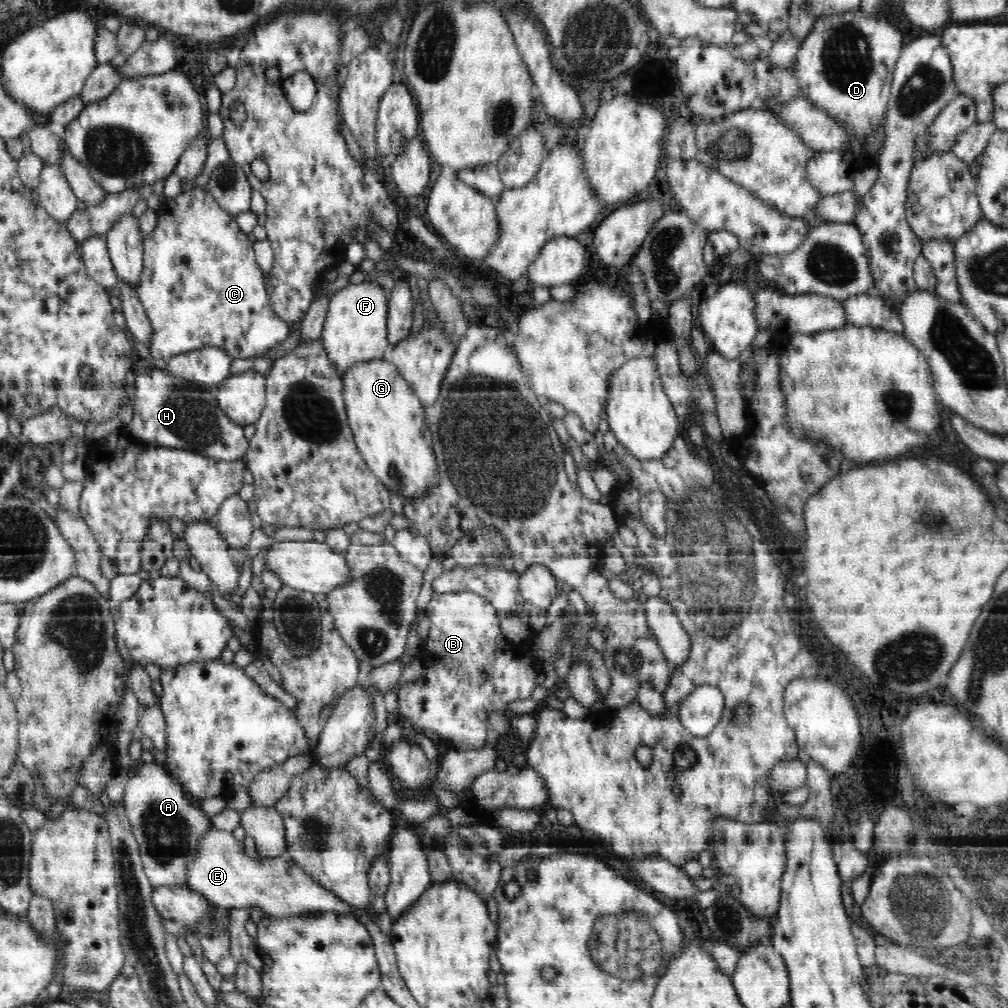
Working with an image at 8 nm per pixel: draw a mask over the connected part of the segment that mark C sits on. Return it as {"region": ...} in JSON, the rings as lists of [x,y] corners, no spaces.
{"region":[[[194,186],[185,187],[175,198],[165,198],[156,213],[158,216],[157,225],[152,232],[144,237],[144,264],[135,288],[152,325],[151,339],[149,342],[152,362],[161,363],[166,358],[175,354],[190,352],[206,345],[214,345],[226,349],[230,353],[232,360],[235,358],[247,359],[248,357],[267,358],[268,352],[290,334],[293,326],[282,320],[274,312],[272,303],[270,303],[270,297],[268,297],[268,291],[266,291],[265,274],[255,259],[253,242],[248,240],[248,235],[245,232],[242,232],[242,229],[235,220],[235,216],[223,210],[208,191]]]}

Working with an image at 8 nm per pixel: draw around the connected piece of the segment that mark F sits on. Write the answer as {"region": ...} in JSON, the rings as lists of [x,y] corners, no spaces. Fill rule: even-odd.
{"region":[[[374,281],[348,283],[331,296],[320,338],[330,361],[334,363],[341,377],[356,363],[384,356],[385,350],[390,347],[386,325],[388,308],[386,292]]]}

